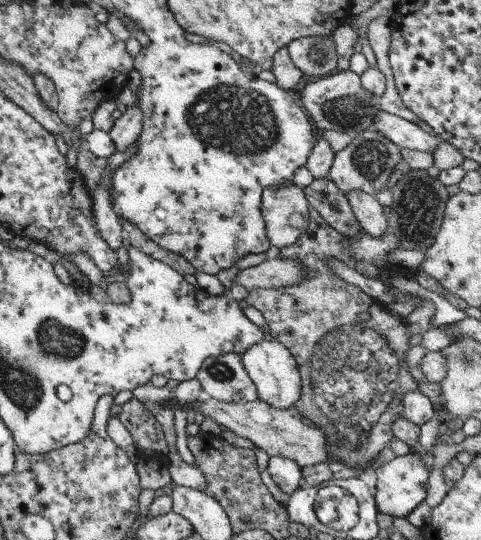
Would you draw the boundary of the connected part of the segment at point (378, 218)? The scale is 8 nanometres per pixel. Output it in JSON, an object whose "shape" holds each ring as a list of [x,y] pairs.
{"shape":[[[359,190],[348,191],[344,196],[363,233],[379,237],[387,232],[385,209],[379,205],[375,197]]]}

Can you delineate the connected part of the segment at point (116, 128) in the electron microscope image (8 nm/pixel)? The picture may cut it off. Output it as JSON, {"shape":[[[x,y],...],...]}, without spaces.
{"shape":[[[138,104],[127,107],[125,112],[112,122],[107,134],[116,151],[126,151],[139,137],[141,131],[142,113],[138,110]]]}

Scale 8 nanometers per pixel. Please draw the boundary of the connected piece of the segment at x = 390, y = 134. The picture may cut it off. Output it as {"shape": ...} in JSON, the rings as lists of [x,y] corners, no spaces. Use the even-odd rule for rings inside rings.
{"shape":[[[381,110],[376,113],[371,128],[399,149],[433,153],[441,141],[414,123]]]}

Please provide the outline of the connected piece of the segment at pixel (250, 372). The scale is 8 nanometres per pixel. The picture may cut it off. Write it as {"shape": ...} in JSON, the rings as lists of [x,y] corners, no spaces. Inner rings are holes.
{"shape":[[[262,339],[247,348],[239,355],[239,359],[261,401],[268,403],[275,409],[287,409],[300,398],[302,384],[298,365],[288,349],[278,341]]]}

